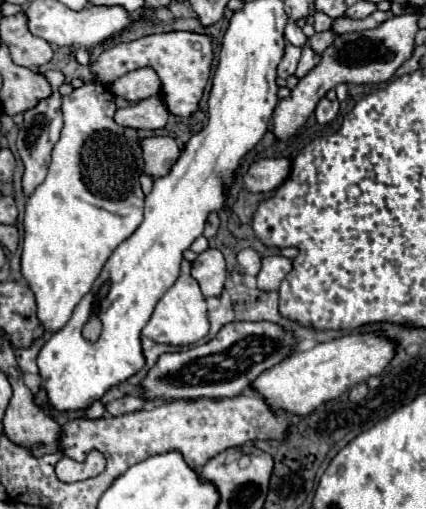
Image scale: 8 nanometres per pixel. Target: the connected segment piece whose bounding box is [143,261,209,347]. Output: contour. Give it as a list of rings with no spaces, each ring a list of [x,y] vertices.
[[[181,261],[181,273],[175,281],[175,285],[161,297],[157,303],[149,323],[143,329],[143,335],[153,339],[155,343],[167,343],[173,347],[185,347],[201,341],[209,333],[209,321],[207,321],[207,303],[199,289],[199,283],[191,277],[191,263]]]

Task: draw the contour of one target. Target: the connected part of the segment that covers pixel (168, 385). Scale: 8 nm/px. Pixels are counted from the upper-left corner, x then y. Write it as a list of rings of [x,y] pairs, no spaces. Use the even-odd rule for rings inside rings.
[[[229,323],[227,327],[221,327],[217,337],[207,341],[205,345],[197,345],[191,349],[165,353],[159,357],[155,367],[149,371],[147,379],[143,381],[143,397],[147,401],[155,399],[203,399],[203,397],[235,397],[243,389],[251,387],[251,381],[265,371],[267,367],[273,367],[275,363],[283,361],[285,355],[291,355],[293,345],[293,333],[287,333],[279,325],[273,323]]]

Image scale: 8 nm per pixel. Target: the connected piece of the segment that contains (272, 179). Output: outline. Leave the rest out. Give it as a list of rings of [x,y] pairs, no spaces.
[[[257,159],[243,175],[243,187],[251,193],[271,193],[289,175],[289,159]]]

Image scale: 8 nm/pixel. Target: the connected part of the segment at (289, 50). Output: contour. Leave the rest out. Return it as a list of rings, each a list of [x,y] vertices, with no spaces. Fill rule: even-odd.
[[[287,45],[285,47],[285,55],[277,67],[277,75],[287,79],[289,75],[295,73],[297,69],[297,63],[299,63],[299,57],[301,57],[301,47],[295,47],[295,45]]]

